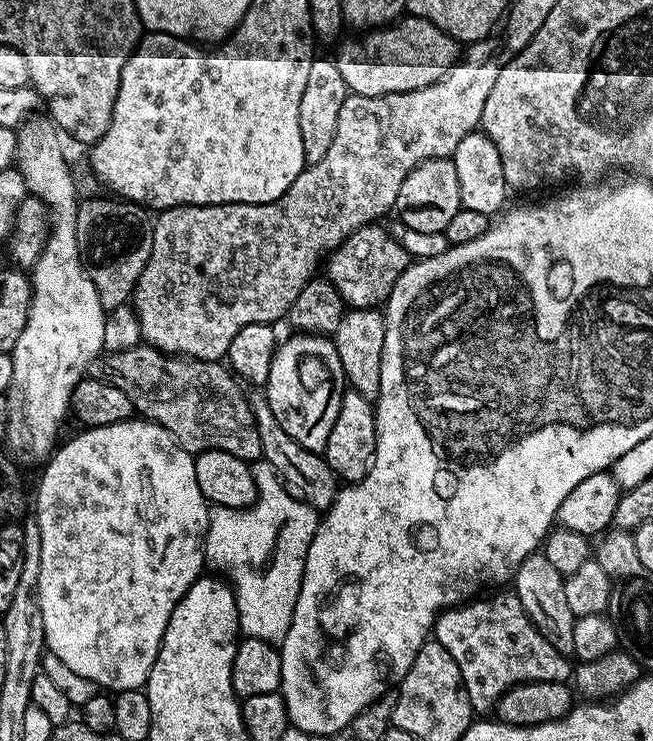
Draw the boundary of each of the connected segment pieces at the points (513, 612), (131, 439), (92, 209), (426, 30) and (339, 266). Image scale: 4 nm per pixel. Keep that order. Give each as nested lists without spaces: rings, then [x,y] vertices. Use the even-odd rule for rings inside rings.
[[[500,590],[489,596],[492,596],[489,600],[473,598],[455,608],[445,608],[436,617],[434,625],[434,639],[446,649],[450,658],[454,658],[454,662],[458,662],[458,670],[464,679],[464,689],[472,697],[472,710],[476,714],[491,713],[502,698],[502,694],[506,694],[506,690],[519,684],[568,682],[573,679],[573,661],[556,650],[536,629],[524,612],[522,602],[519,601],[515,591]]]
[[[133,418],[110,426],[84,428],[73,440],[63,444],[64,441],[51,456],[47,457],[43,465],[44,473],[40,476],[40,485],[36,488],[36,500],[34,496],[34,512],[36,508],[34,519],[42,542],[42,558],[38,570],[38,598],[42,606],[44,643],[51,656],[66,662],[66,666],[70,666],[74,674],[82,674],[82,678],[93,680],[97,689],[107,690],[112,694],[135,688],[143,689],[150,678],[150,670],[158,658],[158,650],[162,646],[170,614],[174,614],[174,606],[205,571],[204,536],[208,532],[210,505],[204,499],[202,490],[198,490],[198,478],[194,478],[193,453],[187,452],[166,429],[152,423],[151,420]]]
[[[123,198],[108,199],[112,200],[81,199],[76,210],[76,237],[80,260],[90,282],[94,282],[100,305],[105,310],[131,301],[138,278],[150,258],[154,223],[149,209]]]
[[[411,14],[357,36],[360,36],[357,40],[341,39],[334,59],[349,93],[358,96],[385,96],[422,90],[422,86],[430,86],[447,76],[462,56],[461,45],[453,36],[434,26],[434,22]]]
[[[380,226],[359,228],[350,238],[343,240],[326,260],[326,279],[336,288],[349,309],[383,305],[410,263],[408,252],[395,237],[386,228],[376,227]]]

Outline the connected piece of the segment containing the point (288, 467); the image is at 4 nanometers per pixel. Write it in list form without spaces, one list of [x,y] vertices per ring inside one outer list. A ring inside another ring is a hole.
[[[253,395],[250,403],[256,419],[258,438],[262,442],[263,459],[274,466],[276,475],[284,483],[285,490],[292,495],[294,500],[303,500],[304,503],[317,510],[327,510],[336,497],[338,477],[332,473],[323,455],[306,450],[306,446],[294,442],[294,438],[290,438],[290,434],[286,434],[286,430],[278,426],[267,399],[263,395],[256,397]]]

